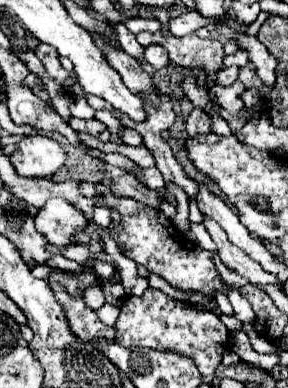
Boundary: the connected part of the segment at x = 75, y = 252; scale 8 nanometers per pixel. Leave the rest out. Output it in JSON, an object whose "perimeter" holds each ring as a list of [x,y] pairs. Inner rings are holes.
{"perimeter":[[[91,239],[88,247],[70,246],[62,250],[61,248],[49,244],[47,246],[47,251],[52,255],[61,254],[67,259],[83,263],[90,258],[94,258],[98,253],[100,253],[100,251],[103,250],[103,248],[103,241]]]}

